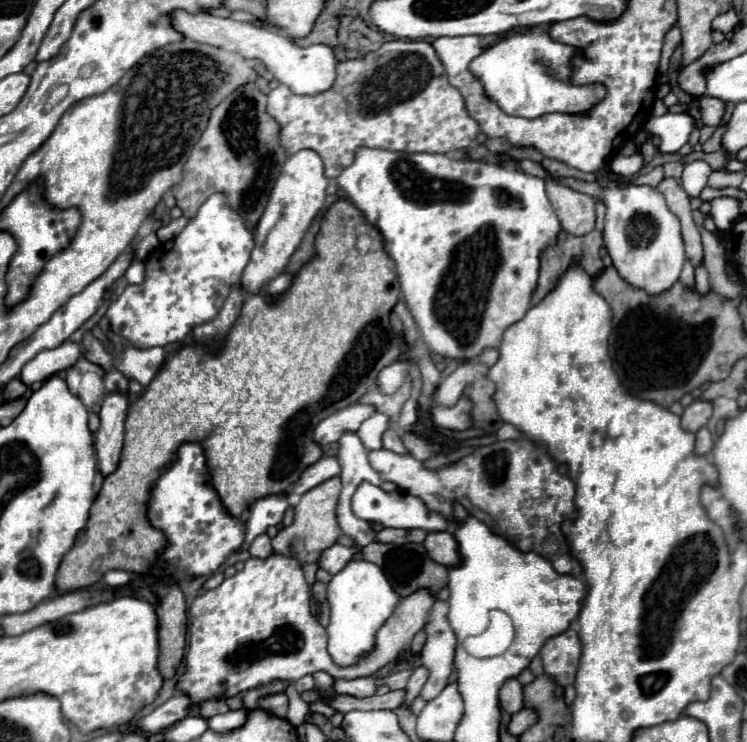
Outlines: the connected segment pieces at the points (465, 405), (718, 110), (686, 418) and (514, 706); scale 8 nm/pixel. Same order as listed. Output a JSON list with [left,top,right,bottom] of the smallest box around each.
[[431,397,471,431],[695,95,725,127],[681,399,711,433],[499,679,523,713]]

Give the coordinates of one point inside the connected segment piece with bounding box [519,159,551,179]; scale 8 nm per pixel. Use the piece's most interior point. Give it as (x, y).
(529, 167)

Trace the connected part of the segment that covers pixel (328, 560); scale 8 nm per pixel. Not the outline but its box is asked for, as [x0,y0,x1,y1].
[317,543,359,575]

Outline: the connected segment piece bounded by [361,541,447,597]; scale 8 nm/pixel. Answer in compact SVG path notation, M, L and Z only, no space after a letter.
M373 541L367 547L361 549L363 559L371 561L375 565L379 565L387 579L391 583L395 583L395 591L399 593L399 597L407 597L409 593L427 587L433 595L447 583L447 569L439 563L435 563L433 559L429 559L429 555L425 553L425 547L419 543L405 543L405 545L393 545L393 543L379 543Z

